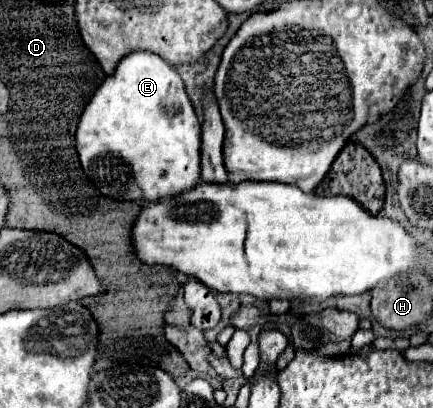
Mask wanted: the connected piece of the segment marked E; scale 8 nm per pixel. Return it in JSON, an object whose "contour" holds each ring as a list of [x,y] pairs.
{"contour":[[[139,50],[127,54],[117,64],[117,70],[103,80],[87,102],[75,132],[75,148],[81,168],[91,182],[109,198],[115,200],[147,200],[175,196],[193,188],[199,182],[199,152],[201,152],[201,126],[185,92],[183,80],[175,68],[153,52]]]}

